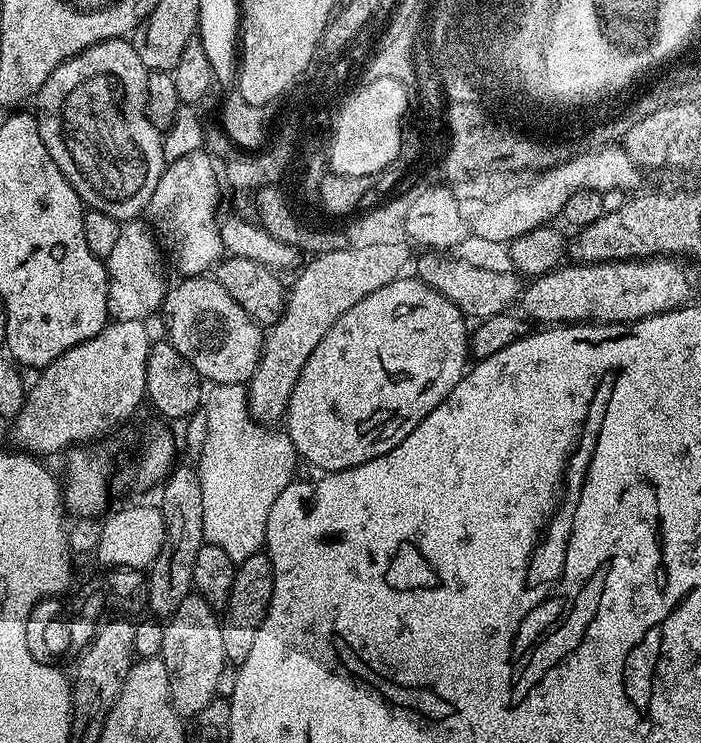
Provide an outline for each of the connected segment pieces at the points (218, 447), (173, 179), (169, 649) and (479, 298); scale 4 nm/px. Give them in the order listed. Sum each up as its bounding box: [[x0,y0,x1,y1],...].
[[198,385,298,565],[146,150,225,278],[159,594,226,718],[415,250,522,321]]

